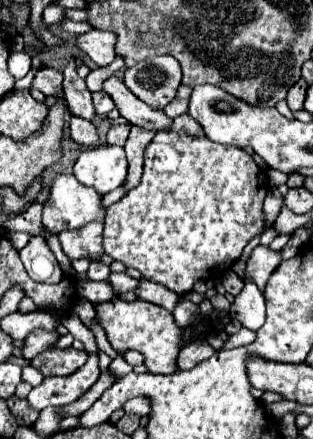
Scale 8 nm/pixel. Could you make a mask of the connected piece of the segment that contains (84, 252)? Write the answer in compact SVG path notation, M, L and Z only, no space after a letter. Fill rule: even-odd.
M100 219L80 227L80 229L70 229L58 235L62 251L66 253L68 259L90 259L90 261L100 261L104 255L102 249L102 229L104 223Z

